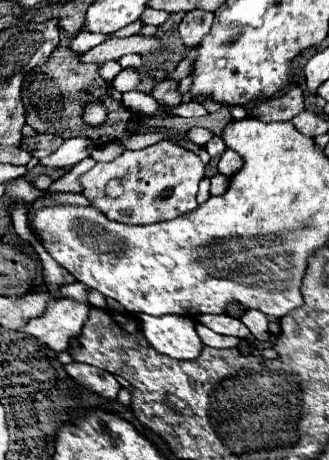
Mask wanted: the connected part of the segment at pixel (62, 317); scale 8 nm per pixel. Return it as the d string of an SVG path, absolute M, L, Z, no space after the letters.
M61 299L57 303L49 303L47 311L31 319L27 327L21 331L29 333L31 337L39 339L53 351L65 351L71 337L77 337L83 329L83 323L89 317L89 305L87 303L75 303L71 299Z

